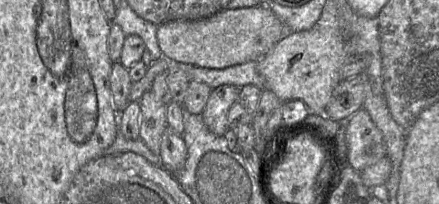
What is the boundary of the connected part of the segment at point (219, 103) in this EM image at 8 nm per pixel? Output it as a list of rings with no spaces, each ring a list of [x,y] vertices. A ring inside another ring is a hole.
[[[222,85],[212,89],[202,113],[204,124],[211,133],[224,136],[229,129],[228,112],[238,102],[240,88],[232,85]]]

